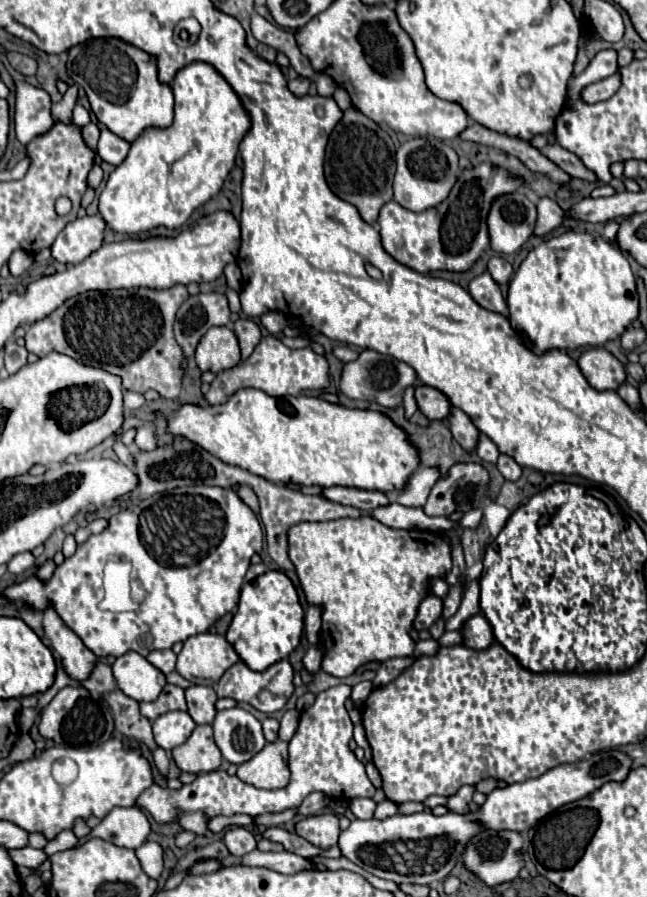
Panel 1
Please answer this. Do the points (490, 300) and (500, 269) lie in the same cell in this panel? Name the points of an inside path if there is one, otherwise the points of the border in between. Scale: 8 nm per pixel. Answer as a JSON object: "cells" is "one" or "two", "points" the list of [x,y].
{"cells":"two","points":[[484,269],[486,271],[489,271],[489,274],[491,274],[491,276],[495,279],[495,282],[498,282],[503,287]]}

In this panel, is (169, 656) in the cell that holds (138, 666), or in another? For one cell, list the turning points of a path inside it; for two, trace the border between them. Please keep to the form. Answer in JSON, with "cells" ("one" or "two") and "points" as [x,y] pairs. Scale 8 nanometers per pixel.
{"cells":"two","points":[[147,657],[147,660],[149,660],[149,662],[151,662],[153,666],[159,668],[159,670],[166,675]]}

